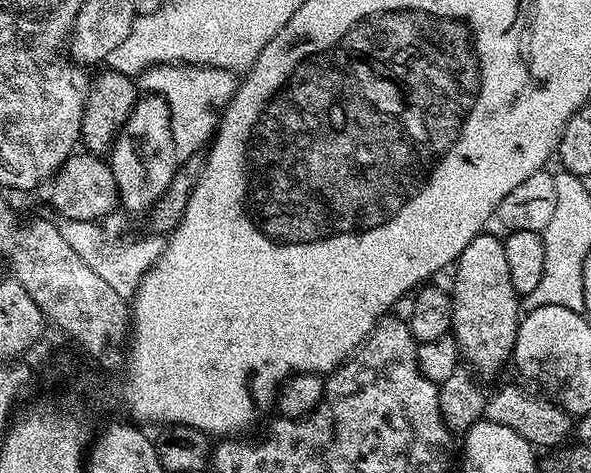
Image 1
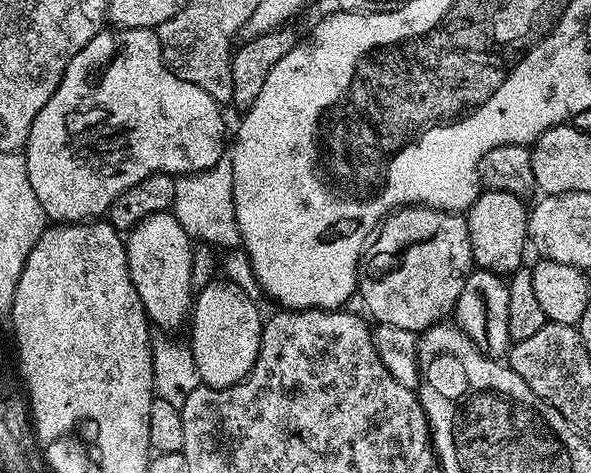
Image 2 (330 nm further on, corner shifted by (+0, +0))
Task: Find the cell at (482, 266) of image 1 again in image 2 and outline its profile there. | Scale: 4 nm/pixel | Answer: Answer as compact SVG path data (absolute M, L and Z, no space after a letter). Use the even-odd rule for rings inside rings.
M484 190L481 191L480 195L476 197L476 200L472 203L471 208L467 209L466 219L468 222L468 229L470 230L470 250L472 251L472 263L475 265L477 269L486 271L486 272L494 272L497 274L511 274L516 271L517 268L521 267L525 263L524 260L524 244L529 243L528 239L528 214L529 209L524 208L525 201L521 199L521 197L515 196L514 194L510 194L506 190Z

